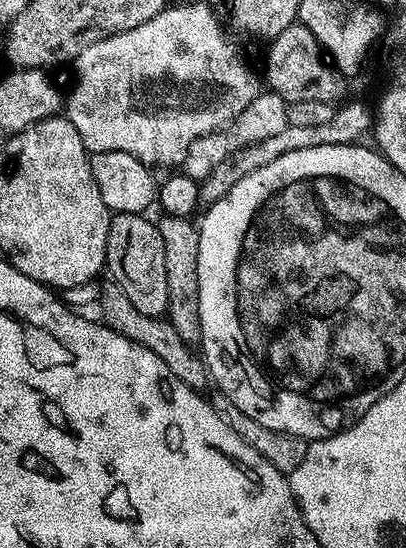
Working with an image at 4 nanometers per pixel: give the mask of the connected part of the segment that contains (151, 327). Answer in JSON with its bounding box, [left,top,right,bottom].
[101,283,208,391]

